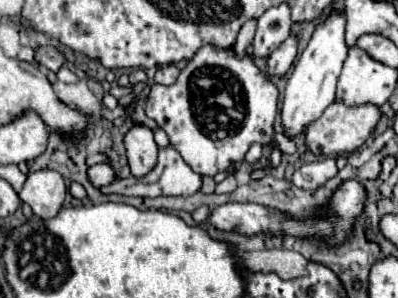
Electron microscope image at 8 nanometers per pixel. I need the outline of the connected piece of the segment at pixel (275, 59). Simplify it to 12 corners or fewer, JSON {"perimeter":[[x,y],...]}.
{"perimeter":[[296,38],[284,40],[268,58],[268,76],[284,78],[296,58]]}

